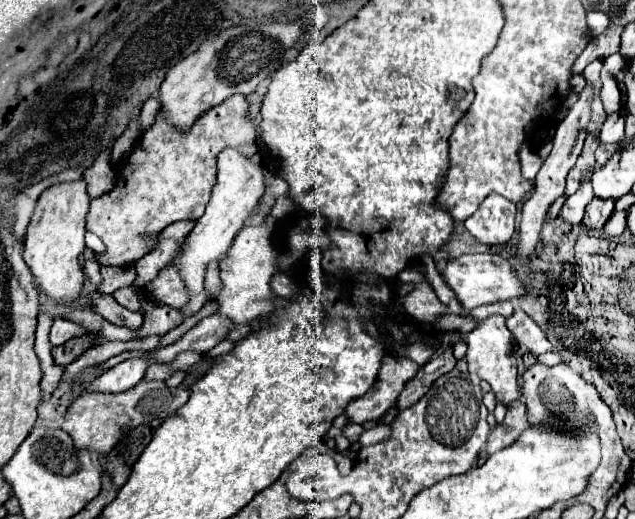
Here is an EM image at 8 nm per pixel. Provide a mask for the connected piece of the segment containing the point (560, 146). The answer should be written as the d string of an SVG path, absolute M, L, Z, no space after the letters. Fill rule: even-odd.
M587 84L579 96L579 100L575 102L575 106L569 110L569 114L557 124L557 132L553 136L553 150L549 154L549 158L543 162L537 178L535 178L535 186L529 194L527 200L523 200L523 210L521 210L521 224L519 224L519 242L517 242L517 258L521 262L529 262L531 256L535 254L535 246L539 242L539 232L541 226L545 222L545 214L549 210L549 206L563 196L565 192L565 178L569 174L569 170L575 166L575 160L581 154L585 136L587 136L587 124L591 120L591 104L595 98L595 90L591 84Z

